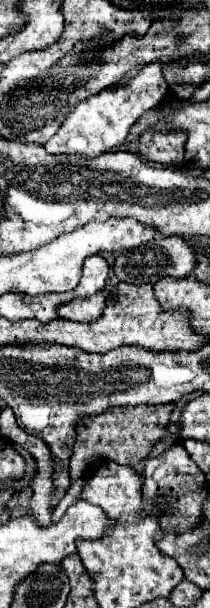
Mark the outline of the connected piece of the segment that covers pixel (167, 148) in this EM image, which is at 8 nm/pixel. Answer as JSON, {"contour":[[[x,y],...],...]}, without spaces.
{"contour":[[[147,129],[139,137],[139,153],[145,155],[149,161],[157,161],[163,165],[181,165],[185,139],[187,133],[181,129],[171,129],[167,133]]]}

